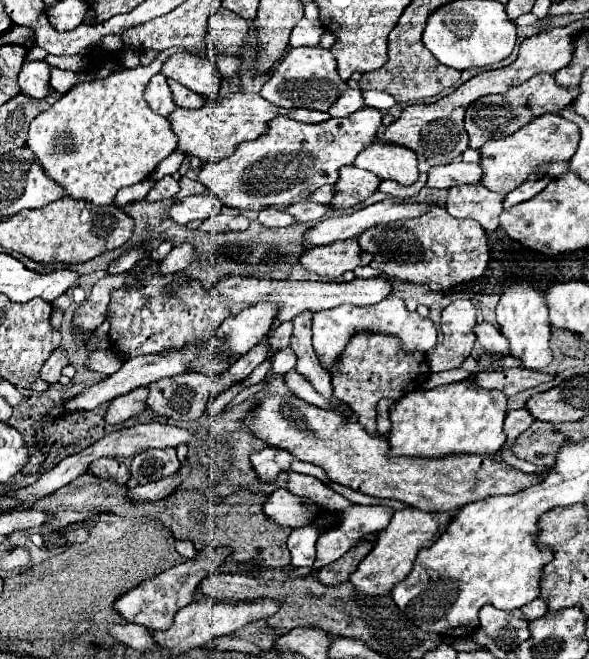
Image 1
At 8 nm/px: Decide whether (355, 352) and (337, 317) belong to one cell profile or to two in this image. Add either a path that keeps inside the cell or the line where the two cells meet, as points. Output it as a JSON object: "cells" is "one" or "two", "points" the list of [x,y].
{"cells":"two","points":[[329,371],[337,368],[340,356],[354,334],[360,332],[379,332],[380,334],[391,335]]}

